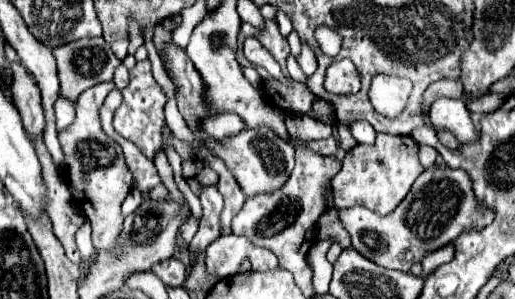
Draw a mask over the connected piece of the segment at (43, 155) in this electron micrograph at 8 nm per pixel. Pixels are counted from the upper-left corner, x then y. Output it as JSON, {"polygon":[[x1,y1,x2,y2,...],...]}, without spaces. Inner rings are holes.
{"polygon":[[34,136,34,138,30,138,30,142,34,144,40,164,42,164,42,178,46,184,46,198,48,198,46,210,54,224,54,234,60,240,60,244,64,246,68,260,74,264,80,264,81,257,77,251,76,242,74,242,74,234,80,228,80,224,86,220,86,216,82,212,76,212,76,206,72,204,72,196,66,186,66,178,60,172,60,168,54,164,42,138]]}

